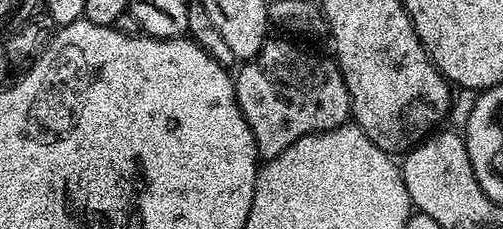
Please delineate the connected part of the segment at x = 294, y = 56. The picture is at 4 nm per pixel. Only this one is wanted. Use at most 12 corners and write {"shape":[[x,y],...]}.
{"shape":[[270,38],[236,72],[263,161],[351,119],[337,59]]}

